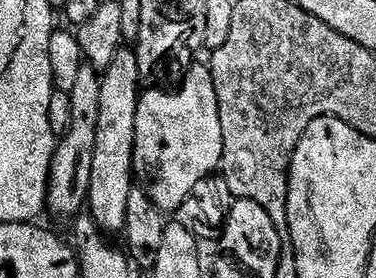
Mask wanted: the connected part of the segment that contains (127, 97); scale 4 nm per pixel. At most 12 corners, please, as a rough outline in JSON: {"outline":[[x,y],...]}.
{"outline":[[135,50],[100,77],[86,209],[123,232],[142,84]]}

